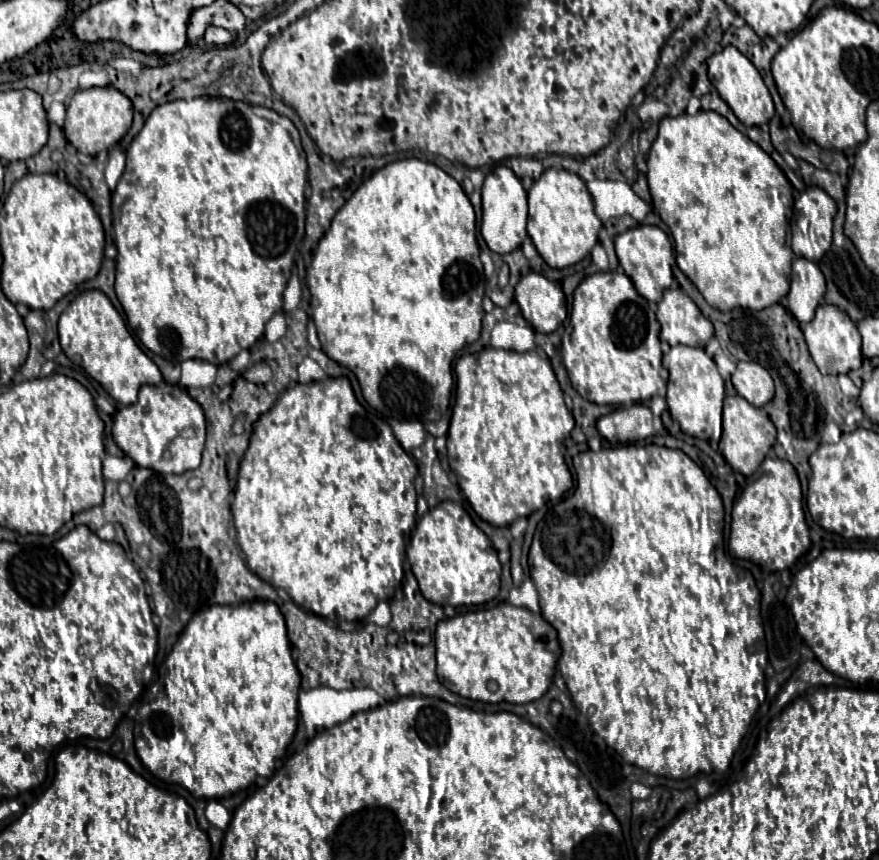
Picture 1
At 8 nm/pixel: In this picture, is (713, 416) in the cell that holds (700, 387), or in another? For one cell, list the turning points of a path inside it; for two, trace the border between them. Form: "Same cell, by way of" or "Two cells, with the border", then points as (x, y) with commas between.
Same cell, by way of (710, 408)

